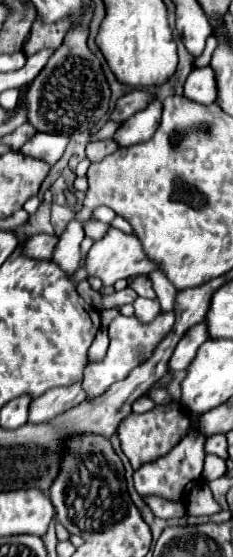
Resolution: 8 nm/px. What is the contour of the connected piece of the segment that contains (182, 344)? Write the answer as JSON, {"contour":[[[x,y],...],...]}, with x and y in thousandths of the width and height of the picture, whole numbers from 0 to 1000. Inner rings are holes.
{"contour":[[[854,580],[854,583],[837,583],[837,587],[820,587],[820,591],[785,601],[785,609],[760,616],[760,623],[751,623],[751,630],[742,630],[742,637],[734,637],[725,652],[717,652],[717,655],[725,655],[725,666],[734,666],[734,670],[794,666],[803,655],[820,652],[820,645],[837,641],[845,627],[854,627],[888,609],[897,609],[897,601],[888,601],[888,583],[880,583],[880,580]]]}

